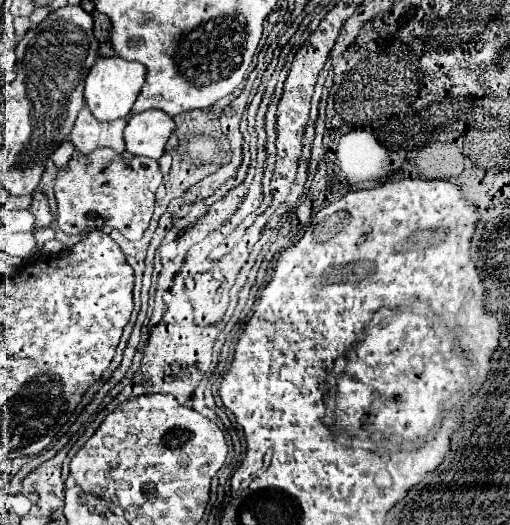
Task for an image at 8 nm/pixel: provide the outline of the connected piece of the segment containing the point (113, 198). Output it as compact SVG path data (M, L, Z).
M99 148L91 154L73 152L65 168L59 168L53 194L57 202L57 226L77 236L87 228L111 226L127 240L141 240L155 208L155 192L163 184L163 174L153 159L135 156L129 162L113 148Z

